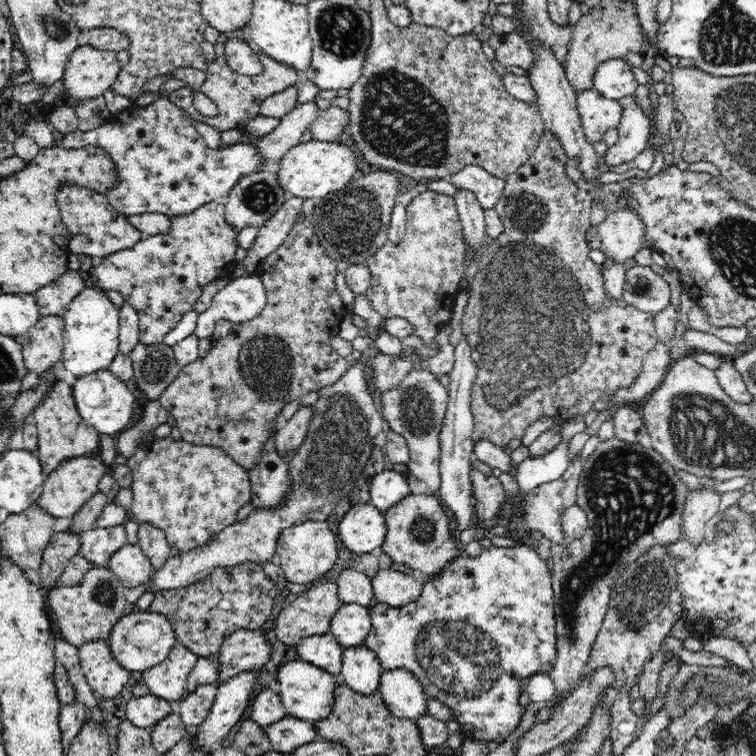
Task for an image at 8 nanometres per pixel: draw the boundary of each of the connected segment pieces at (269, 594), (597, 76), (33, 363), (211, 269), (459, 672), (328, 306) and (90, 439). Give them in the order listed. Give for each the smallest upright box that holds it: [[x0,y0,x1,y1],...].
[[148,562,276,657],[594,58,639,100],[24,315,65,373],[88,202,238,344],[364,545,557,742],[159,214,349,472],[33,381,101,476]]

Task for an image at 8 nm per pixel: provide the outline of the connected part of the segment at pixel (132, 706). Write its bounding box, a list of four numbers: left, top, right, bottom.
[125,694,172,730]

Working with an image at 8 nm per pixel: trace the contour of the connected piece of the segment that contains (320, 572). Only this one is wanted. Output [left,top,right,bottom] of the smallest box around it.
[276,520,338,585]

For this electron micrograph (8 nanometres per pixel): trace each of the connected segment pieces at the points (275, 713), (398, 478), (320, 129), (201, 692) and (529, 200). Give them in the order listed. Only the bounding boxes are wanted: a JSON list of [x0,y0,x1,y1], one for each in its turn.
[[251,688,289,727],[370,470,410,513],[308,104,350,142],[178,684,217,729],[462,130,658,450]]

